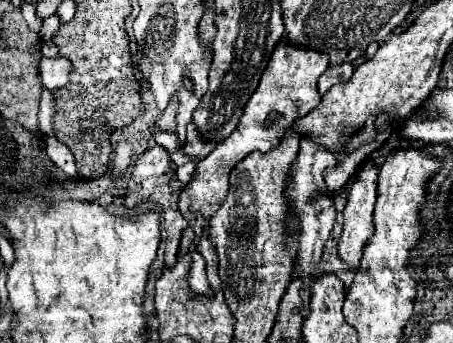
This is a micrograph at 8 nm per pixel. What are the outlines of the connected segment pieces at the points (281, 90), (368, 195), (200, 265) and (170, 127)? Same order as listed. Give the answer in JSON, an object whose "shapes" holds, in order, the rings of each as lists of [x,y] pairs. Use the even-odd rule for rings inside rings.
{"shapes":[[[[285,41],[279,43],[275,53],[271,55],[267,69],[261,75],[259,87],[255,89],[247,107],[243,109],[243,117],[239,119],[239,125],[227,139],[219,141],[219,145],[203,161],[197,163],[195,179],[187,183],[181,193],[179,209],[187,217],[187,221],[193,225],[195,213],[203,215],[205,219],[203,237],[209,235],[209,219],[215,215],[215,209],[219,209],[219,203],[223,203],[227,197],[231,167],[235,167],[243,157],[247,157],[253,151],[267,153],[275,149],[275,145],[279,143],[279,137],[283,137],[283,129],[289,129],[299,117],[305,117],[311,109],[319,105],[321,95],[317,91],[317,81],[327,67],[329,67],[327,55],[301,49],[301,47],[289,47]],[[271,113],[279,113],[279,117],[275,117],[273,123],[265,127],[265,119],[269,119]]],[[[365,163],[361,167],[361,171],[357,173],[357,181],[349,189],[349,201],[343,211],[345,227],[343,227],[343,235],[339,241],[339,255],[347,265],[353,265],[353,267],[357,267],[361,263],[365,241],[373,233],[373,205],[375,205],[375,197],[377,197],[377,173],[379,171],[373,163]]],[[[191,245],[191,251],[189,253],[191,253],[191,259],[193,259],[193,265],[191,265],[191,271],[189,271],[191,289],[197,291],[197,293],[211,295],[211,287],[209,287],[207,277],[205,277],[205,261],[203,261],[203,257],[195,249],[195,245]]],[[[171,103],[171,105],[163,111],[161,119],[157,121],[157,127],[163,129],[163,131],[173,131],[173,133],[175,133],[175,113],[177,113],[177,105]]]]}

